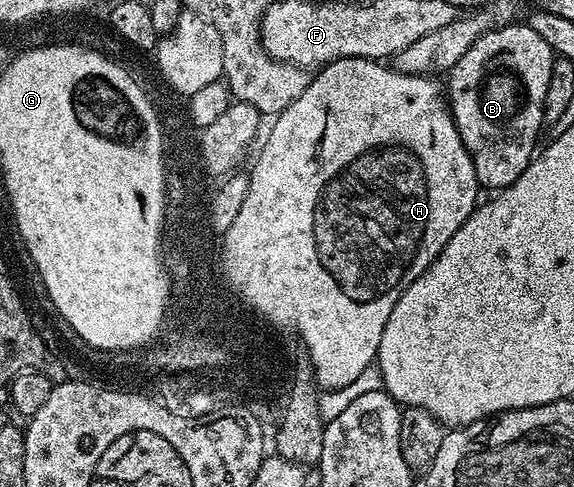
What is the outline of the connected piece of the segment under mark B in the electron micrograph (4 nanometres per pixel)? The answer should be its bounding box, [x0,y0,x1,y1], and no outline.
[446,25,554,192]

